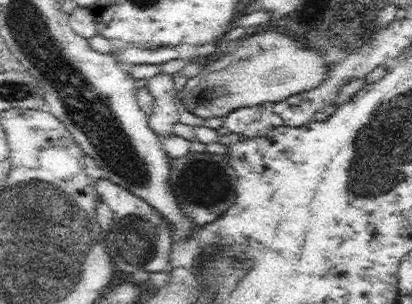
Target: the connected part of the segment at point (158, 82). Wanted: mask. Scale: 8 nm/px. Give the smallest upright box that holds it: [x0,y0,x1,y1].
[146,73,181,140]

